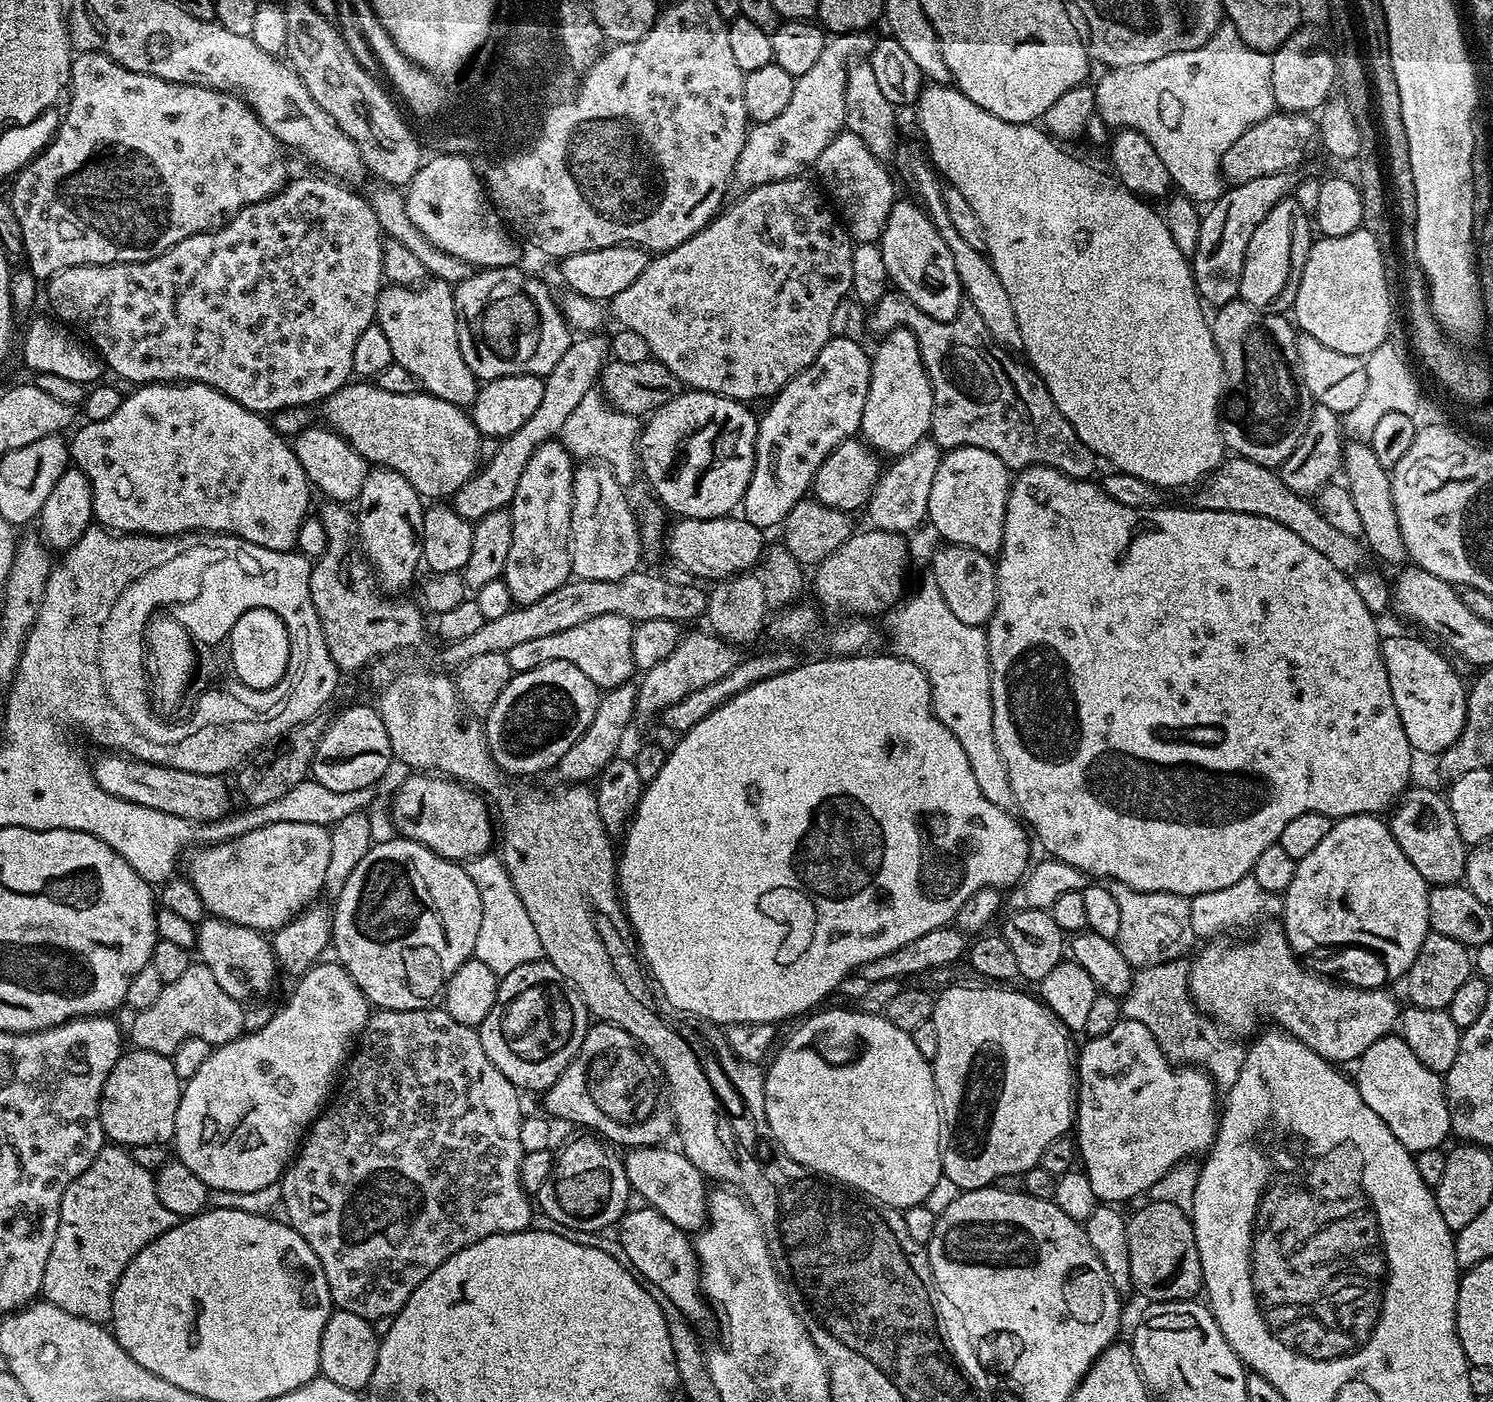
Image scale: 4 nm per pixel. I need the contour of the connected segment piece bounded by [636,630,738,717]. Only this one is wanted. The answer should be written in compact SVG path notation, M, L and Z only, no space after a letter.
M711 631L692 632L681 635L680 640L670 653L670 658L662 658L658 666L651 668L649 672L643 673L638 680L636 689L636 711L637 713L655 717L663 712L666 706L686 698L686 694L694 694L694 690L702 690L710 682L718 682L722 674L730 674L738 661L737 649L729 644L727 640L721 640L719 636Z

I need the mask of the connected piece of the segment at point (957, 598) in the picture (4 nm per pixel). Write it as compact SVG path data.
M945 543L932 556L932 572L930 579L942 590L942 598L946 598L946 606L950 606L955 616L966 626L984 628L988 619L996 609L998 586L996 585L996 565L993 557L982 554L978 550L970 550L970 546L958 546Z

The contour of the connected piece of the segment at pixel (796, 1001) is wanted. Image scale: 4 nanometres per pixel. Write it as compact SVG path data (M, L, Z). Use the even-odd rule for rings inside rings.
M887 654L888 656L868 655L833 655L828 658L832 660L812 660L809 664L800 662L788 672L778 674L774 678L766 678L762 682L750 686L750 690L742 690L742 694L730 698L725 704L718 706L718 710L714 710L714 714L706 714L706 718L702 718L702 722L698 722L698 726L694 726L689 732L683 733L677 739L680 741L673 748L670 748L662 770L658 770L658 778L650 781L641 791L636 811L633 812L632 819L628 821L627 829L622 836L624 845L619 845L618 848L618 887L620 899L624 905L624 913L628 915L628 924L632 928L632 935L636 938L639 955L642 957L659 995L671 1008L677 1008L677 1010L689 1016L701 1016L703 1020L709 1020L711 1024L721 1026L754 1023L776 1026L780 1024L779 1020L788 1020L791 1016L801 1015L800 1017L803 1017L805 1014L819 1009L823 1005L820 1003L851 972L853 975L866 962L874 962L874 958L882 958L882 954L896 952L902 946L906 946L906 942L914 942L914 938L922 938L922 934L930 934L930 930L938 930L951 925L957 914L960 913L960 907L975 892L980 892L984 888L1011 889L1012 885L1018 883L1024 873L1028 871L1030 867L1030 859L1028 860L1028 840L1030 841L1030 836L1025 825L1015 815L1012 817L1013 813L1009 809L994 806L994 802L989 802L986 794L982 794L977 780L974 779L974 770L970 770L970 761L966 758L966 750L962 750L958 738L954 738L954 734L950 734L950 730L946 730L946 726L942 726L940 719L932 713L932 688L928 685L928 679L924 671L918 666L914 666L914 662L905 660L902 656L895 654Z

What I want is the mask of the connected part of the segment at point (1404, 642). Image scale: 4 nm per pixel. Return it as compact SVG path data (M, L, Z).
M1385 635L1380 642L1380 657L1386 666L1390 694L1394 694L1394 706L1398 706L1398 718L1402 718L1410 746L1417 753L1439 754L1456 741L1458 734L1462 734L1468 688L1452 669L1451 662L1447 660L1449 657L1439 647L1431 648L1427 644L1429 641L1424 640L1416 636Z

